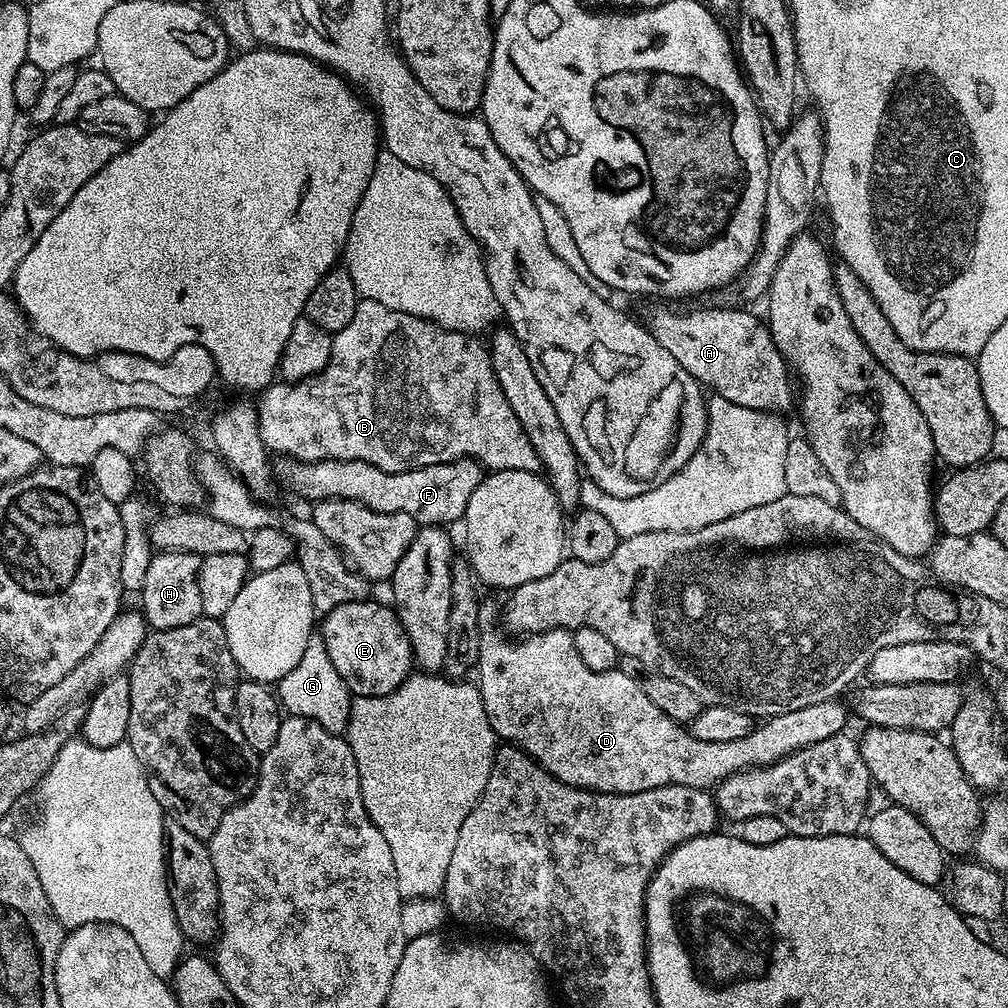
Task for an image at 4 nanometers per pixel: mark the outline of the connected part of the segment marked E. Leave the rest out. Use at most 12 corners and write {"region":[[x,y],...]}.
{"region":[[335,606],[318,624],[353,697],[390,694],[414,672],[396,609]]}

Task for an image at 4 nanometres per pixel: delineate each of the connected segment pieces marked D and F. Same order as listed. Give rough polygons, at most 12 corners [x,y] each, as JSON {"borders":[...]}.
{"borders":[[[569,629],[496,633],[486,718],[575,788],[708,790],[845,731],[839,699],[700,741]],[[282,460],[277,481],[307,502],[353,500],[452,526],[481,465],[405,472],[357,460]]]}

